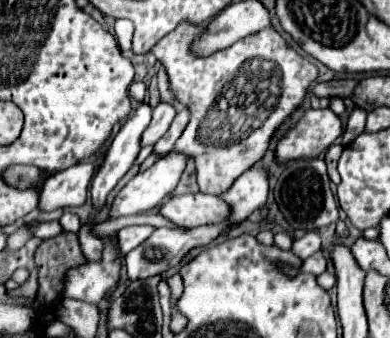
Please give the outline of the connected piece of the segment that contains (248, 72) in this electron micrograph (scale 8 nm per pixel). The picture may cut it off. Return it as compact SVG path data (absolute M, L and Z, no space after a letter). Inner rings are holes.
M180 23L152 49L152 53L166 67L170 85L176 91L178 101L182 101L192 113L188 127L176 141L176 149L190 155L196 161L200 191L210 195L222 195L238 175L242 175L256 161L262 159L274 131L298 109L306 95L306 89L312 81L316 81L318 69L306 57L298 55L292 47L288 47L280 33L273 28L263 29L242 41L236 41L232 47L216 51L210 57L194 57L190 53L190 43L200 33L202 27L192 23Z

